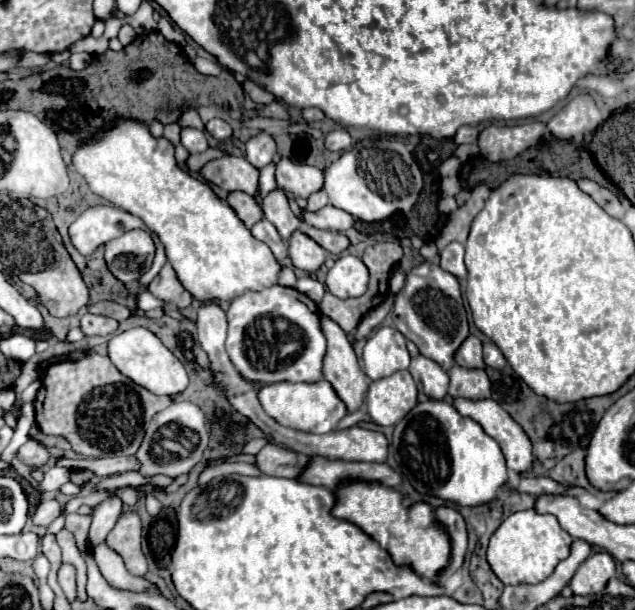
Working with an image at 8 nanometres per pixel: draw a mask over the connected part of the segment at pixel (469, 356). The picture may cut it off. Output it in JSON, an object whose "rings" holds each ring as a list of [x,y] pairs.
{"rings":[[[470,335],[462,343],[462,349],[458,349],[456,365],[466,367],[466,369],[484,369],[486,367],[482,361],[482,343],[474,335]]]}

